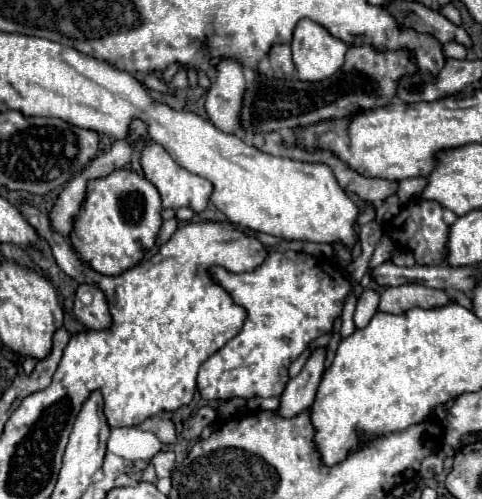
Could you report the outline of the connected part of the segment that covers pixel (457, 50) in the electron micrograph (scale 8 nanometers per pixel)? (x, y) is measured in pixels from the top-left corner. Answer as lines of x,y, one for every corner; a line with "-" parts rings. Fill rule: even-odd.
447,42
443,46
443,52
447,58
465,58
465,46
459,42

